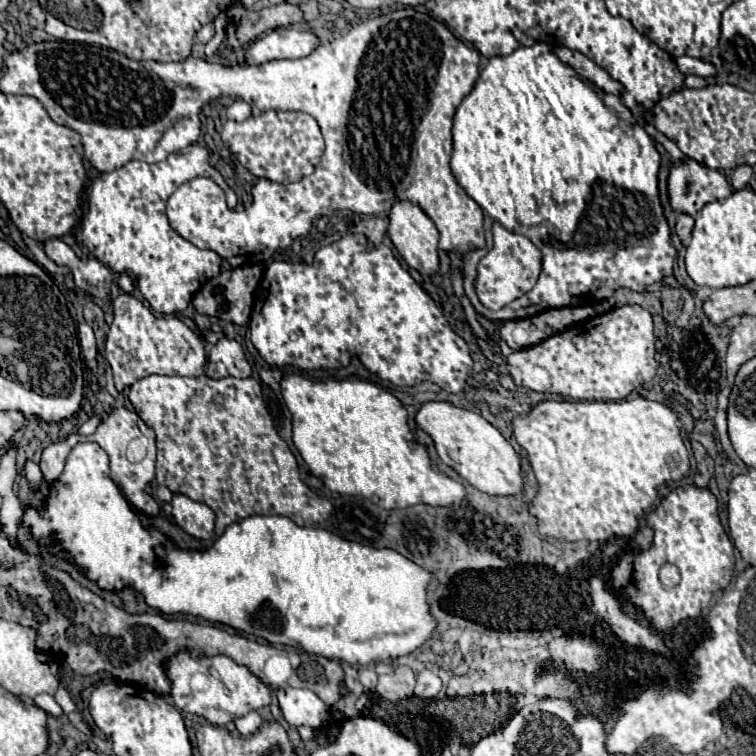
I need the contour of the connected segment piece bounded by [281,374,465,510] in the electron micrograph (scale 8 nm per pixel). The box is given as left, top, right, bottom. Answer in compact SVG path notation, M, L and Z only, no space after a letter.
M291 374L281 380L281 394L289 412L293 414L295 448L299 450L309 470L321 478L331 492L363 496L387 510L407 508L421 502L431 506L449 506L465 498L463 484L431 470L427 450L415 442L407 426L407 410L393 394L379 388L379 385L360 378L311 382L303 376Z

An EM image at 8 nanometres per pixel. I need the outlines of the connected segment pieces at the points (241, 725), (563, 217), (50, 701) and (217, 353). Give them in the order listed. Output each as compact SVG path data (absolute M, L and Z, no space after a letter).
M249 712L247 716L243 716L243 718L237 718L235 720L235 726L237 726L237 730L243 734L243 736L249 736L249 734L253 734L255 730L257 730L257 726L263 722L263 716L259 714L259 712Z
M537 42L527 48L521 46L509 56L489 60L475 88L457 108L451 172L487 216L503 224L509 232L527 236L543 254L541 274L533 290L497 312L487 310L477 300L473 288L477 264L493 247L492 223L488 221L485 225L485 248L463 256L463 288L473 308L493 322L529 318L549 308L593 306L603 298L611 298L621 286L645 292L649 284L673 274L677 252L669 244L671 230L659 202L659 152L643 126L635 118L621 120L607 108L593 87L557 58L555 46L551 44Z
M39 694L37 698L35 698L35 704L39 706L39 708L43 708L47 714L51 714L51 716L63 716L63 710L61 710L61 706L55 702L55 698L51 696L51 694Z
M221 338L209 352L209 366L207 366L209 378L247 378L251 376L251 364L245 358L245 352L237 340Z

